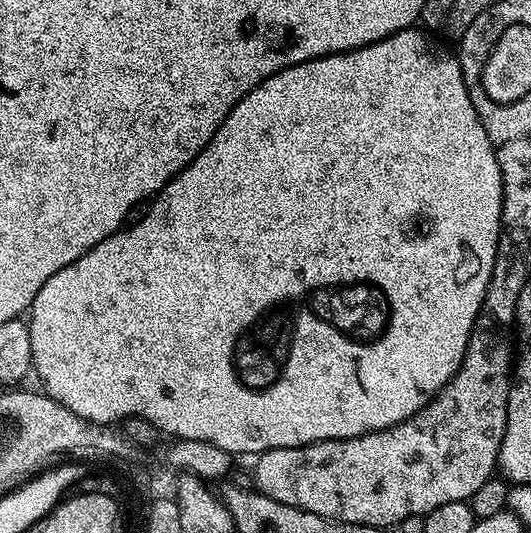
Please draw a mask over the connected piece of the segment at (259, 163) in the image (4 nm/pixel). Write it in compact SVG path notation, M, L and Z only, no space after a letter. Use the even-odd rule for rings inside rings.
M412 26L389 38L366 44L364 48L358 48L352 52L338 52L332 56L322 56L316 60L306 60L300 64L283 68L277 74L262 80L253 90L249 90L249 94L245 94L245 98L241 98L241 102L237 102L237 106L233 106L229 110L225 122L221 122L217 134L213 134L213 138L207 143L205 150L201 150L201 154L197 154L197 158L193 158L193 162L189 162L189 166L185 166L185 170L181 170L175 175L148 203L148 213L141 222L137 222L131 227L124 226L109 238L105 238L105 242L97 242L97 246L93 246L93 250L81 254L81 258L77 258L77 262L69 262L69 266L65 266L65 270L57 270L57 274L53 274L53 278L49 278L49 282L45 282L45 286L41 286L41 290L37 290L37 298L33 298L29 309L27 328L29 338L32 339L33 372L34 375L39 375L39 380L43 383L42 391L57 402L61 402L61 406L65 406L73 414L94 424L115 426L130 416L140 416L153 422L153 426L159 429L160 433L167 435L168 432L168 437L176 440L213 442L213 446L221 446L221 450L232 454L238 454L238 452L258 454L267 452L270 448L296 448L306 444L316 444L322 440L344 440L363 436L366 432L380 432L405 422L410 416L420 412L433 397L439 395L439 391L449 383L453 374L461 366L475 319L487 293L489 278L493 274L493 262L499 245L499 228L503 224L501 222L503 183L501 182L501 166L497 166L497 154L489 142L489 134L485 134L485 126L481 126L481 118L477 114L473 102L469 98L469 90L463 81L458 59L452 53L450 56L445 49L438 48L430 39L434 40L426 31ZM266 305L296 306L298 309L297 334L293 338L289 358L283 363L283 370L279 373L278 380L274 384L268 384L267 387L256 390L242 384L235 376L233 365L229 363L235 343L229 334L227 316L237 318L246 315L248 310Z

